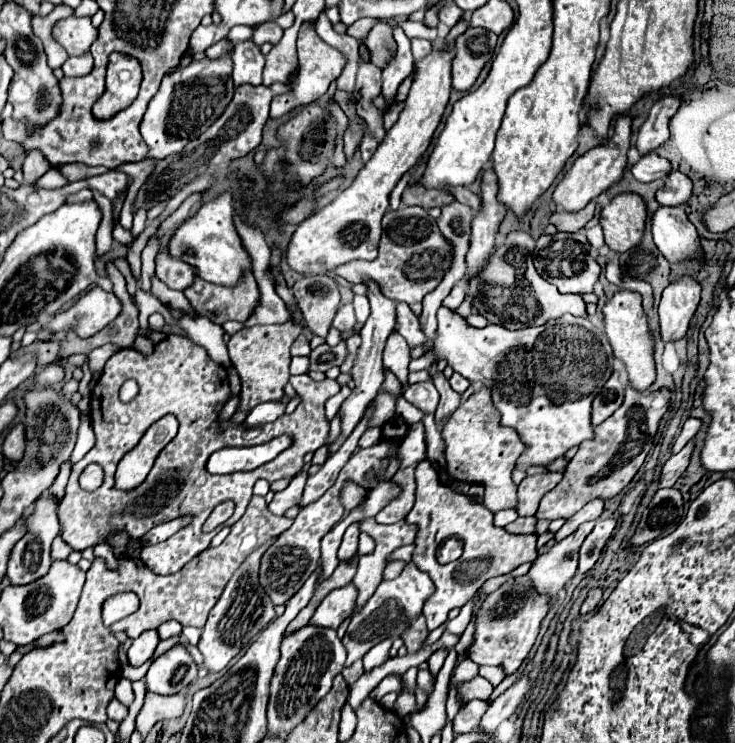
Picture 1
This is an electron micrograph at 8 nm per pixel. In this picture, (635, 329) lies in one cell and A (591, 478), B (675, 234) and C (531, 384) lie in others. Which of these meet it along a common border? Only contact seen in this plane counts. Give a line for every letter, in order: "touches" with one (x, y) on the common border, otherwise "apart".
A: touches (635, 388)
B: apart
C: touches (609, 341)

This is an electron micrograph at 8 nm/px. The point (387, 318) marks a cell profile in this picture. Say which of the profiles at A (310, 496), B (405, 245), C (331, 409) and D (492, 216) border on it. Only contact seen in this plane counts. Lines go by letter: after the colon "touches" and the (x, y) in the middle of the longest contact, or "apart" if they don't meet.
A: touches (351, 431)
B: touches (378, 287)
C: touches (344, 400)
D: apart

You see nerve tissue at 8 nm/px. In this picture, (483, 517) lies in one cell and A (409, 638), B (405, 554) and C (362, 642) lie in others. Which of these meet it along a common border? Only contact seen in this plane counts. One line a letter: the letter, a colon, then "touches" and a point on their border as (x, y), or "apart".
A: touches (425, 622)
B: touches (412, 552)
C: touches (430, 579)

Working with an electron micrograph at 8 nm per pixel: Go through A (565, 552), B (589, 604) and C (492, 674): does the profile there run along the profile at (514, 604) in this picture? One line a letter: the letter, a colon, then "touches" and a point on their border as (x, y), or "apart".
A: touches (537, 589)
B: apart
C: touches (497, 666)

